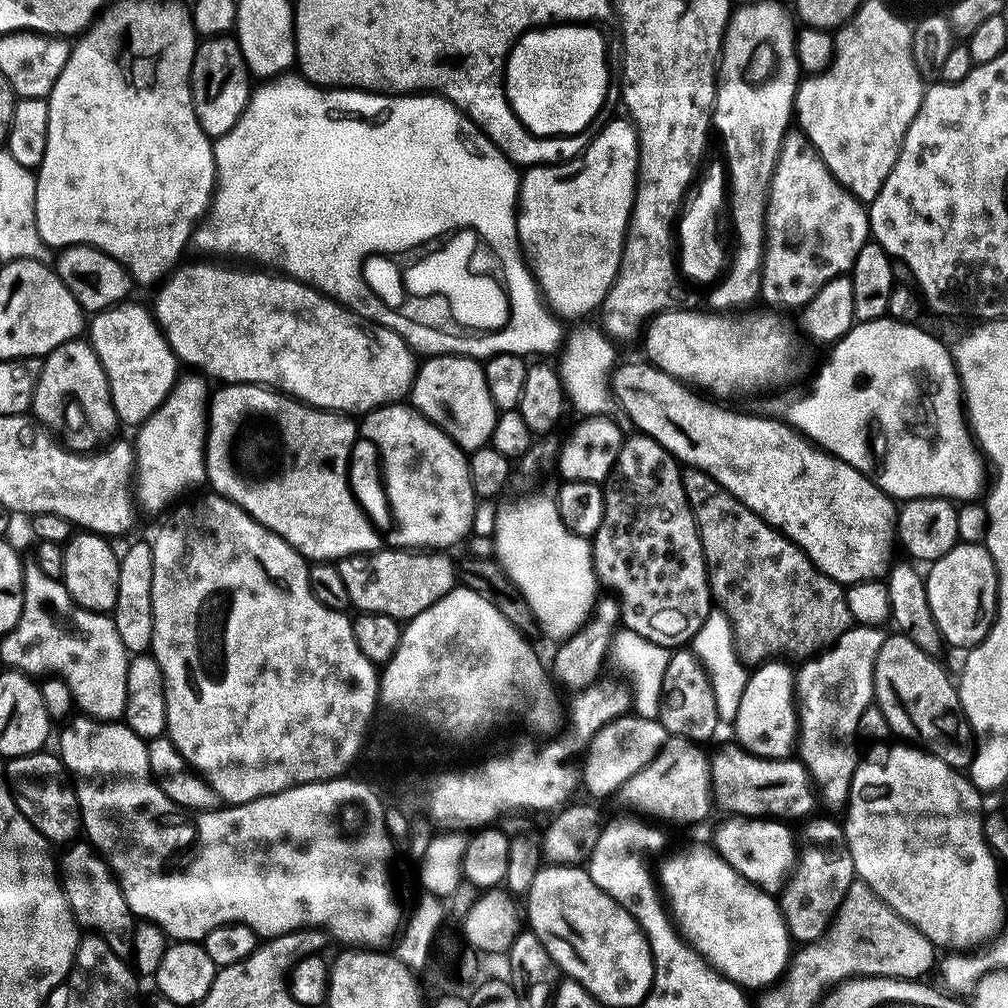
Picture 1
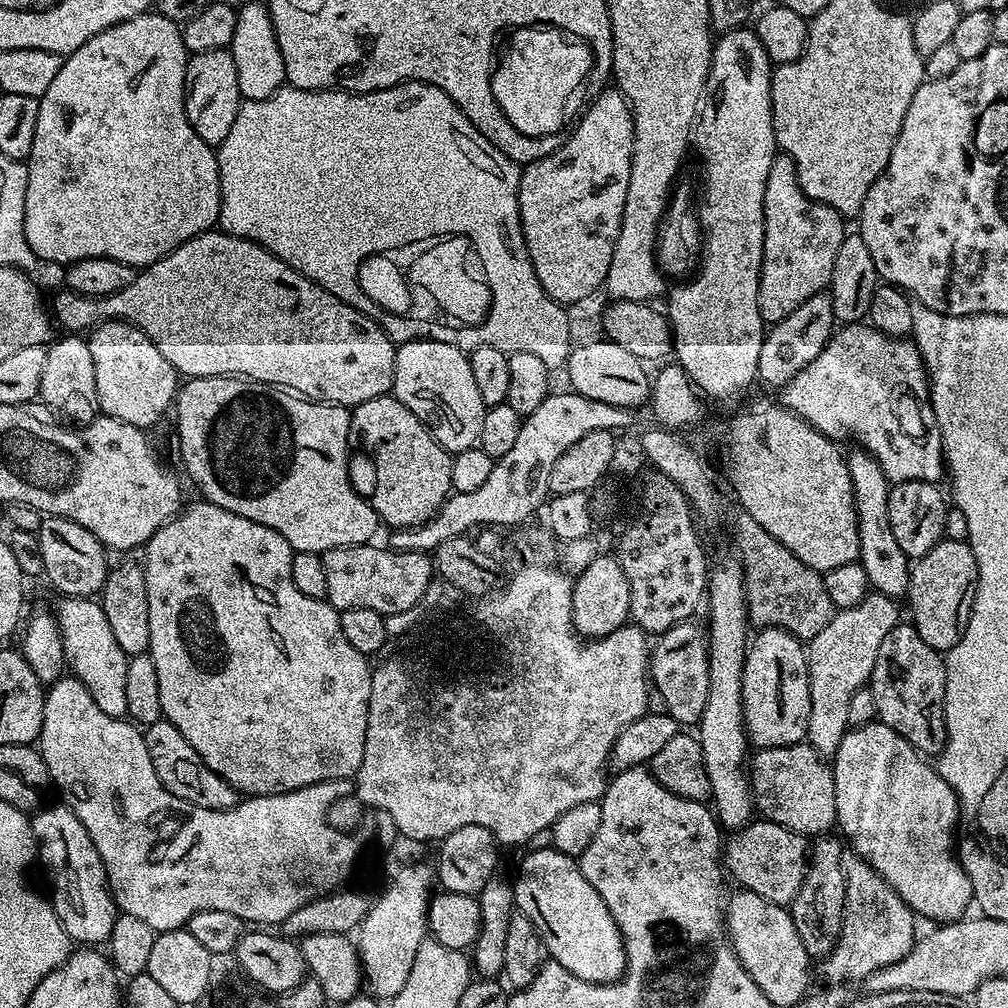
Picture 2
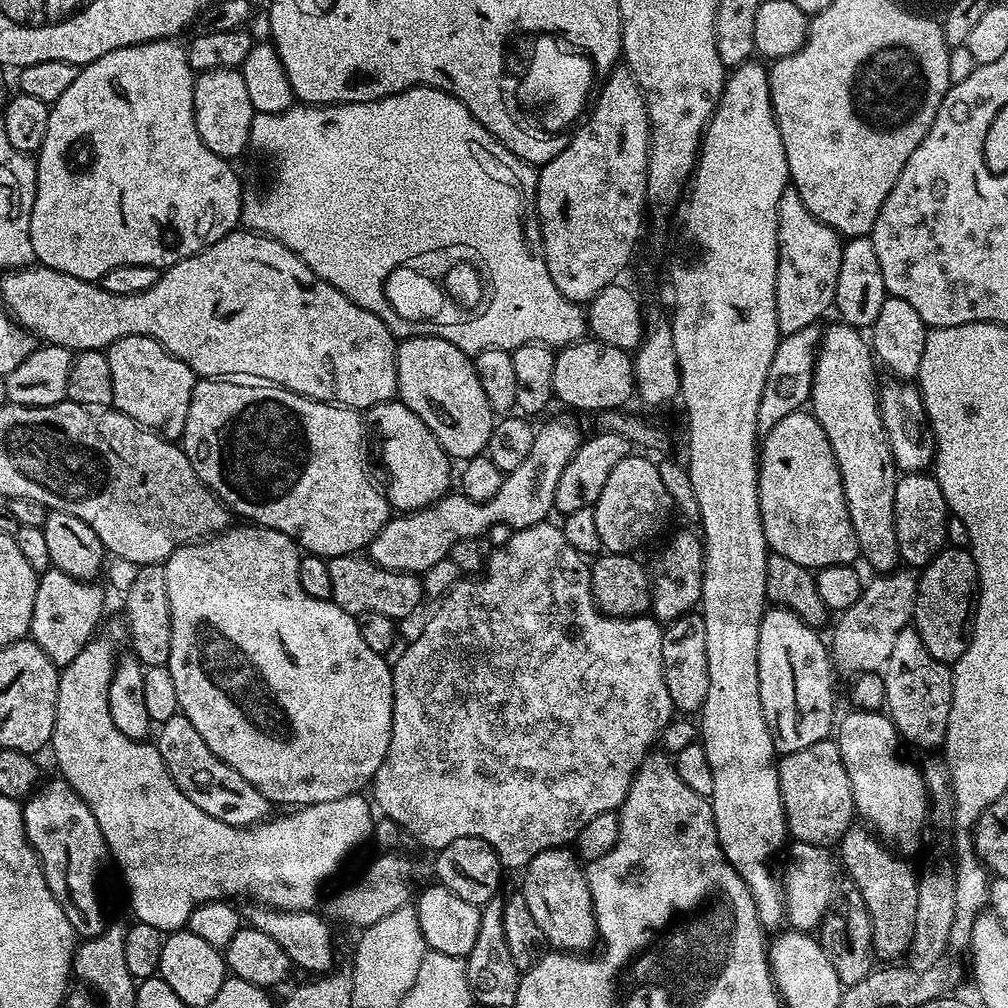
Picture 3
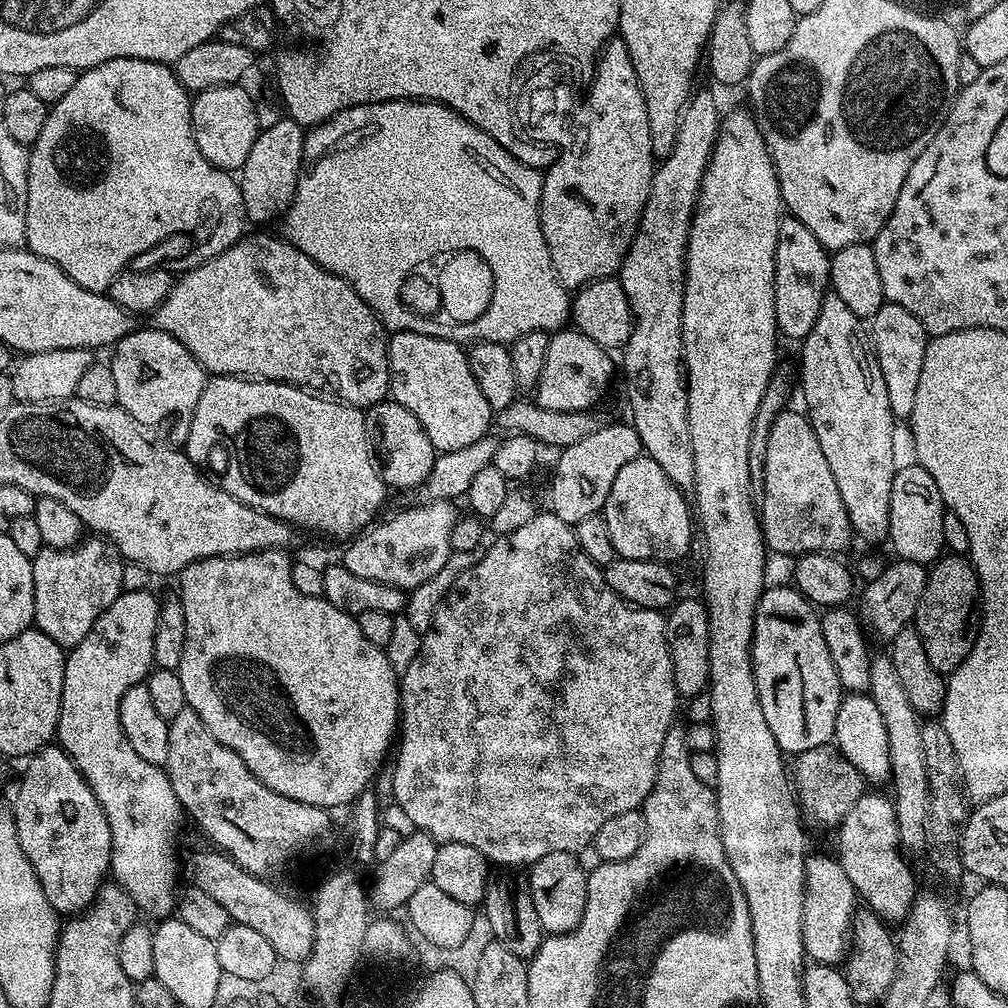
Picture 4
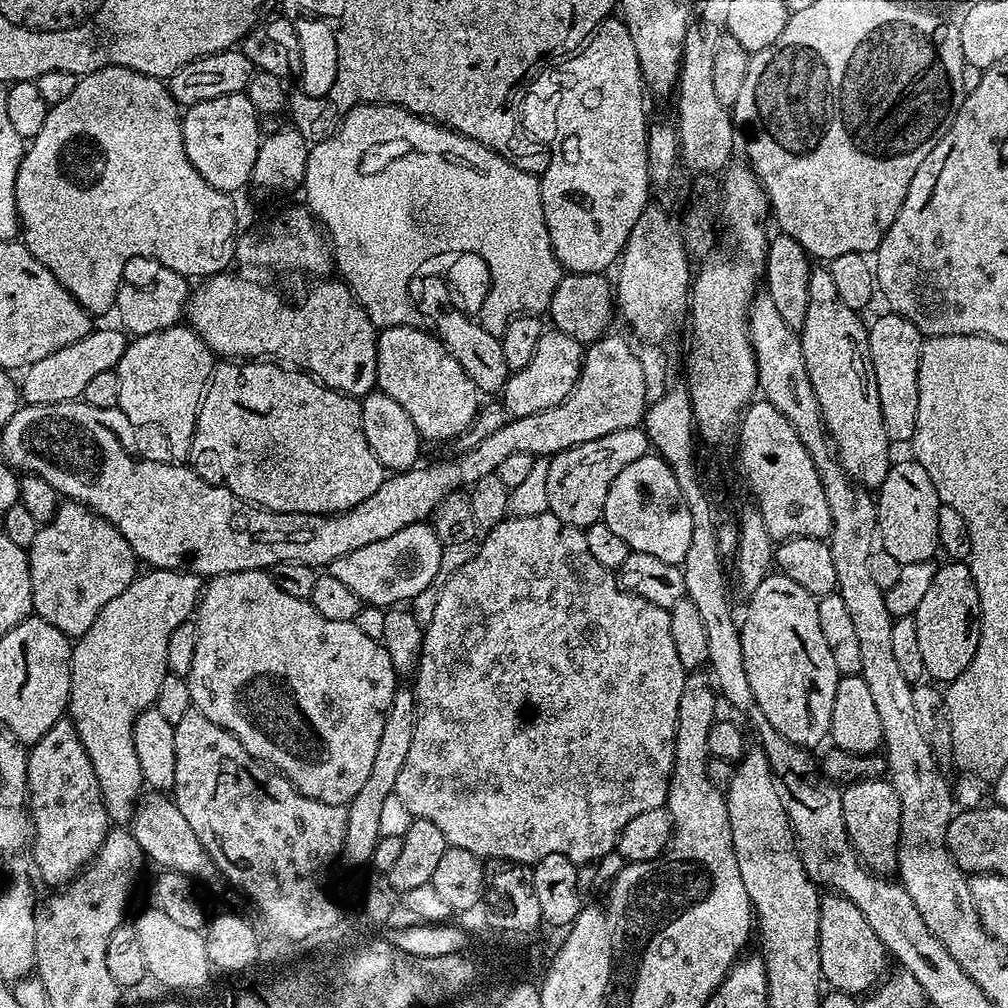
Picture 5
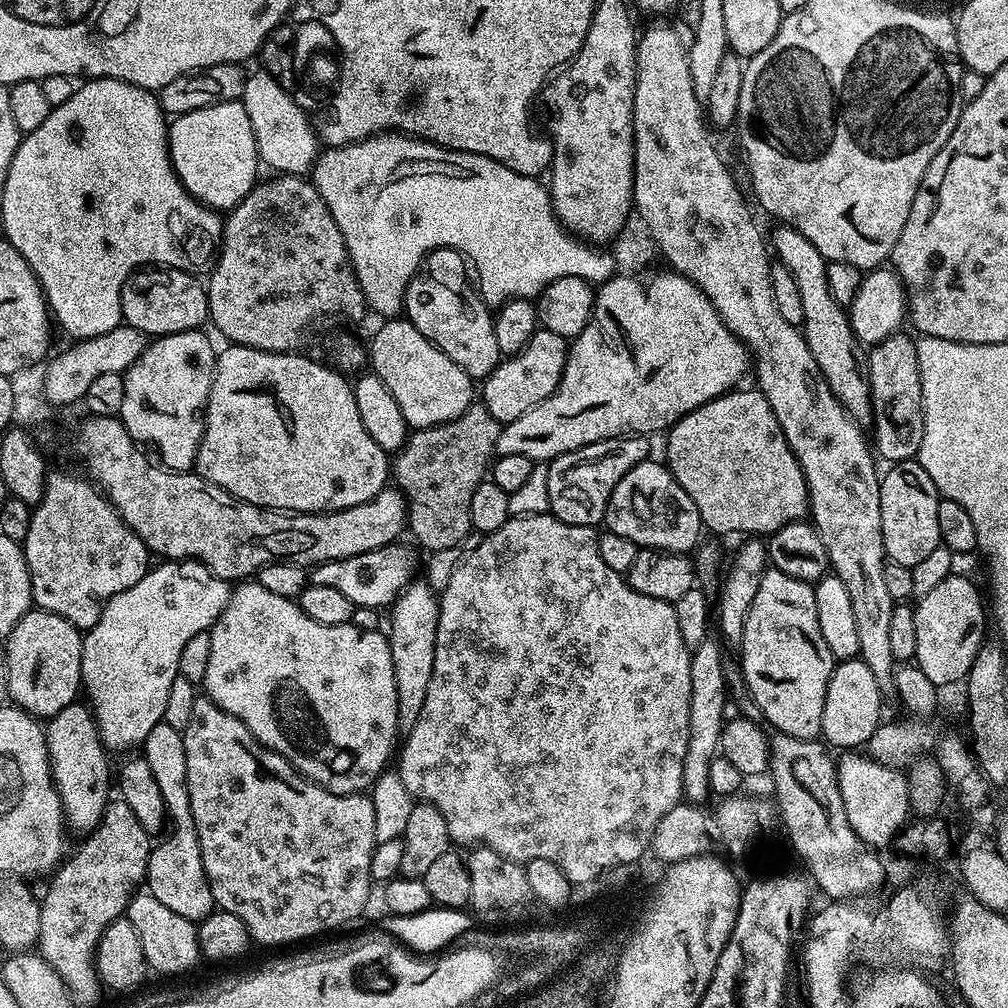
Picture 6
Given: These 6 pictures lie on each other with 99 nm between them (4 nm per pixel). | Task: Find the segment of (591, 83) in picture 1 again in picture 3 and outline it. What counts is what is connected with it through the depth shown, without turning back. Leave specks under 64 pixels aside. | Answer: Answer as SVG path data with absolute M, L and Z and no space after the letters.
M552 34L539 35L532 48L530 62L522 80L522 92L530 100L540 104L548 104L548 108L542 114L542 122L550 123L552 127L556 124L562 124L564 120L576 119L580 117L576 113L576 108L580 108L580 100L584 100L586 90L588 89L589 68L584 60L579 57L571 56L563 52L559 39Z

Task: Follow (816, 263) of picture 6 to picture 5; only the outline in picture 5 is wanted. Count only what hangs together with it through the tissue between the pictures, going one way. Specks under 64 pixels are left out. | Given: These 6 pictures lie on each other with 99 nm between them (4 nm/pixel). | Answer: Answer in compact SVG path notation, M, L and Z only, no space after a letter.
M813 267L810 306L806 309L806 322L798 329L802 358L822 410L824 431L840 469L855 483L876 490L892 467L894 455L886 425L882 423L882 406L878 406L878 382L870 362L868 324L860 321L860 316L857 309L846 306L846 302L838 298L838 289L834 287L834 278L830 278L827 267Z

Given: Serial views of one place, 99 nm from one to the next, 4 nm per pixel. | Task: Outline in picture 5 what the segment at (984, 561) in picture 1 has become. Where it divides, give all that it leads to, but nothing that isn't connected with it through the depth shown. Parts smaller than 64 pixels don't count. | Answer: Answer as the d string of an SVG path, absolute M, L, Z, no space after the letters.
M964 562L941 563L915 615L924 671L933 681L950 682L972 664L980 637L979 614L978 590L971 567Z

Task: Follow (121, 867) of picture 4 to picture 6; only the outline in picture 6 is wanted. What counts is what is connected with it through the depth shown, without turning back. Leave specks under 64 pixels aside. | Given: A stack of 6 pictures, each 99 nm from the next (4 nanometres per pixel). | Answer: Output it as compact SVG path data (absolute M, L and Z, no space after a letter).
M182 560L179 562L160 562L157 568L155 565L149 569L149 572L142 578L142 582L136 582L134 586L130 586L130 590L122 590L122 594L110 598L110 602L102 610L102 618L98 618L96 625L83 633L82 674L80 675L83 695L85 697L88 695L86 700L92 709L92 715L96 717L96 726L100 731L100 740L104 743L105 749L113 750L112 748L132 748L135 744L136 747L143 745L146 734L150 734L150 730L154 730L154 726L163 721L166 701L170 698L170 686L174 686L176 677L180 675L182 646L186 646L186 642L190 642L190 638L194 638L194 634L202 634L211 629L228 604L229 595L229 581L218 578L198 560Z

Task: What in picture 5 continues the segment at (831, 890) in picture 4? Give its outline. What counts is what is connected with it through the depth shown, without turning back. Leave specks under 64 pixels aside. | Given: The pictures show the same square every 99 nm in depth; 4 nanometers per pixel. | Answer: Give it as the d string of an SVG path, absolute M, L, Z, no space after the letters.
M824 894L820 898L818 954L823 983L829 989L855 997L875 989L880 984L885 975L884 963L889 963L890 960L878 934L874 934L870 922L862 918L862 910L858 910L858 906L854 906L854 902L850 902L846 897L835 894Z

